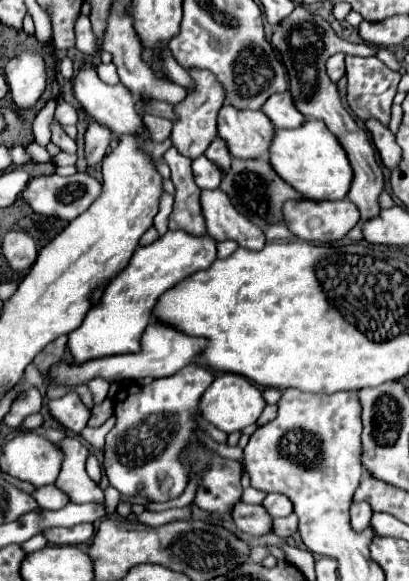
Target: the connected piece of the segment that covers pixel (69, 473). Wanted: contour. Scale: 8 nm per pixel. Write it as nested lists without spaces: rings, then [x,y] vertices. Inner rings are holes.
[[[67,437],[63,443],[59,443],[59,449],[63,453],[63,463],[55,487],[61,489],[69,497],[69,501],[77,505],[101,501],[101,487],[85,471],[85,459],[89,455],[87,447],[83,447],[77,439]]]

